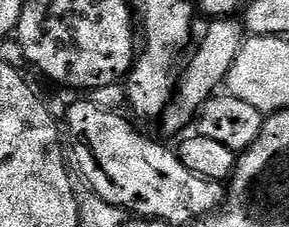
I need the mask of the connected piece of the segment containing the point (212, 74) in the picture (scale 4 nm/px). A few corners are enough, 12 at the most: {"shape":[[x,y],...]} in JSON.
{"shape":[[236,17],[215,18],[160,115],[169,138],[196,123],[226,85],[246,40]]}

